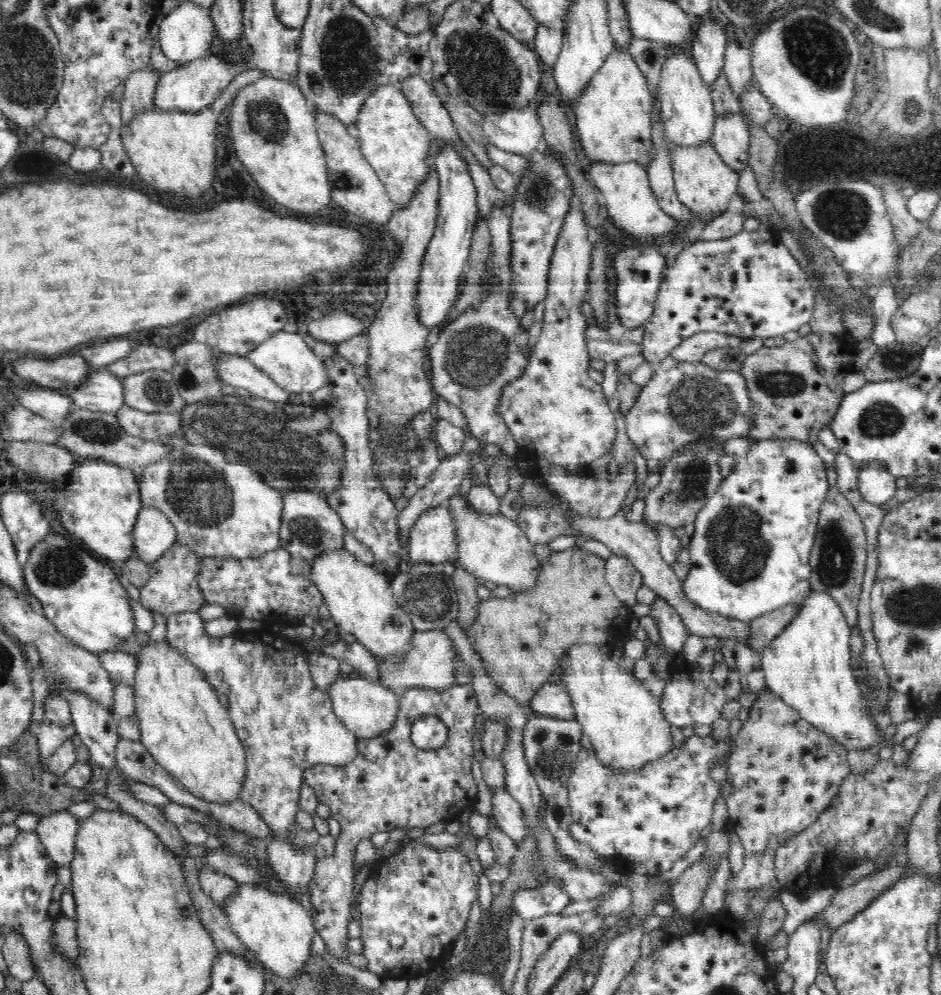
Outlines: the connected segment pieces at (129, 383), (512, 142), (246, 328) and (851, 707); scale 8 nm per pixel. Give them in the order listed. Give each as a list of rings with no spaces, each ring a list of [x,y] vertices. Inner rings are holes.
[[[149,370],[121,379],[128,407],[146,413],[180,413],[185,408],[170,371]]]
[[[529,108],[483,114],[480,128],[489,143],[518,156],[528,156],[544,139],[538,116]]]
[[[258,298],[258,300],[252,300],[250,304],[244,304],[238,308],[228,308],[226,312],[204,320],[200,326],[196,326],[192,340],[196,344],[202,344],[222,355],[247,357],[272,336],[282,332],[286,322],[288,322],[288,318],[278,302],[268,302],[268,300]]]
[[[810,589],[793,603],[793,618],[780,635],[770,642],[760,659],[768,690],[783,698],[786,704],[794,707],[804,720],[823,732],[834,736],[839,742],[852,749],[866,748],[882,740],[880,732],[870,723],[861,711],[861,696],[852,673],[850,657],[851,627],[838,602],[826,592]]]

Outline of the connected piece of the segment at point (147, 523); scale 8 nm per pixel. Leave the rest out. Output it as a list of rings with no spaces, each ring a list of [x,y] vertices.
[[[144,508],[138,513],[131,532],[133,556],[151,565],[175,544],[172,525],[157,510]]]

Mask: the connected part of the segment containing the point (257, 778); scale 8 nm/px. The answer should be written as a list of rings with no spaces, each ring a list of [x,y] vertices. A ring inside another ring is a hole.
[[[199,612],[170,615],[166,640],[180,648],[207,675],[216,692],[228,696],[228,714],[245,754],[245,777],[237,796],[256,812],[270,831],[286,836],[299,808],[302,771],[319,764],[332,767],[345,765],[356,756],[358,738],[342,726],[332,712],[328,697],[314,684],[306,662],[309,652],[304,648],[288,644],[273,632],[254,643],[244,642],[232,635],[216,638],[208,634],[206,623]]]

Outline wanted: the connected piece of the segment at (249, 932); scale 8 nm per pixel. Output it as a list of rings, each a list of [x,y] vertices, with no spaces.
[[[250,883],[237,884],[228,898],[225,898],[220,905],[225,919],[229,922],[231,931],[244,946],[254,953],[264,963],[266,968],[274,971],[280,976],[292,976],[304,964],[310,963],[311,938],[315,933],[310,913],[302,907],[299,901],[294,900],[288,894],[278,895],[268,891],[265,887],[258,887]]]

